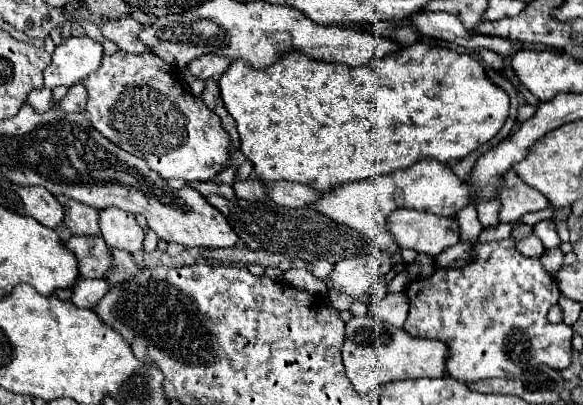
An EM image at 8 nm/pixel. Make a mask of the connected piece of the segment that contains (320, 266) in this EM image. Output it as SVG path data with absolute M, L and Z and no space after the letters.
M324 259L312 261L312 263L310 263L310 271L312 271L312 275L314 275L314 277L324 279L324 277L332 271L332 263L328 263L328 261L324 261Z

